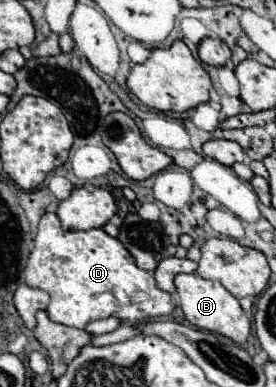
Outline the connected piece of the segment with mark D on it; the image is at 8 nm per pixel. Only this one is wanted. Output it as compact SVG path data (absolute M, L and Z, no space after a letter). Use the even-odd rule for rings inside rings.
M45 213L39 223L39 231L35 237L35 247L29 255L25 269L25 283L29 287L37 287L49 293L51 303L47 307L47 315L51 321L85 329L89 321L117 317L121 321L147 321L161 315L171 315L175 303L169 293L161 291L153 279L153 271L141 271L123 243L115 237L109 237L103 229L87 229L87 231L63 231L55 213Z

